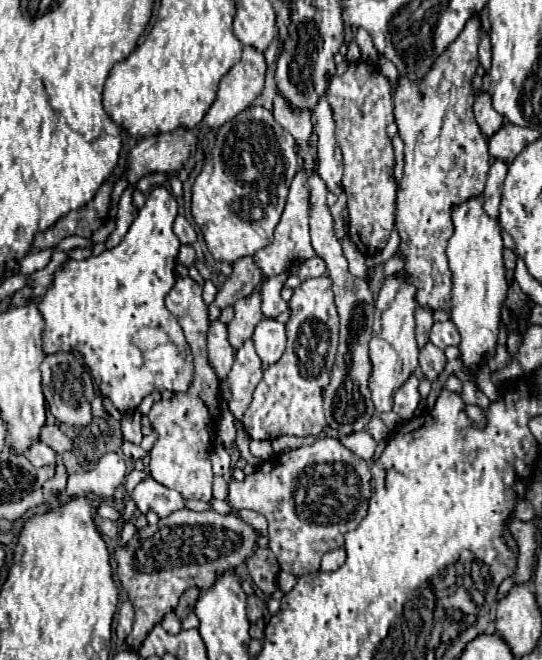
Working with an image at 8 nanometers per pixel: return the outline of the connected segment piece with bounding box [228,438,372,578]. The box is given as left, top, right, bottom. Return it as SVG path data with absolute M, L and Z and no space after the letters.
M318 438L310 446L300 446L262 462L262 466L242 482L232 480L228 500L236 510L250 508L266 516L270 550L276 554L280 568L298 578L302 574L316 572L320 568L320 558L328 550L344 546L344 534L354 530L368 514L370 496L370 466L362 458L354 456L348 448L344 448L336 438Z

